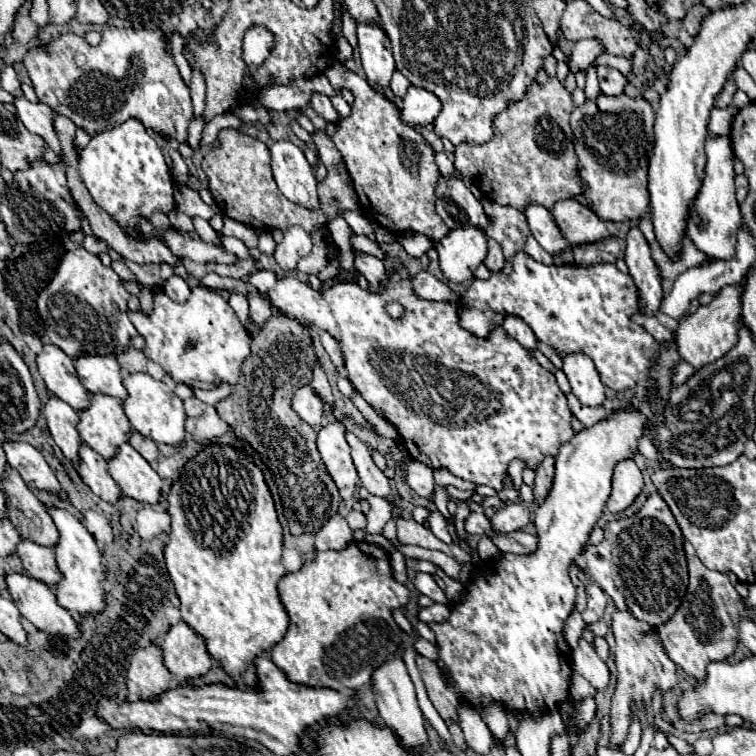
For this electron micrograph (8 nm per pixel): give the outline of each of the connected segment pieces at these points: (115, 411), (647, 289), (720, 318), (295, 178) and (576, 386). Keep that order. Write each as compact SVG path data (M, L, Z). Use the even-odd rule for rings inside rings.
M89 393L89 407L79 411L77 431L83 443L101 457L111 459L115 449L127 441L131 425L119 399L105 393Z
M631 227L627 233L627 249L625 249L625 263L629 273L641 293L641 311L645 315L655 315L657 307L663 299L663 285L661 285L661 271L651 257L651 249L639 227Z
M739 285L725 287L709 305L701 305L693 315L679 321L679 327L675 331L675 345L677 345L679 357L689 365L693 365L695 369L701 369L703 365L717 361L735 345L739 325L741 325Z
M275 141L271 145L271 169L281 193L307 209L319 209L317 181L303 151L291 141Z
M569 353L563 357L563 371L571 383L575 397L583 405L601 405L605 401L605 385L595 363L585 353Z

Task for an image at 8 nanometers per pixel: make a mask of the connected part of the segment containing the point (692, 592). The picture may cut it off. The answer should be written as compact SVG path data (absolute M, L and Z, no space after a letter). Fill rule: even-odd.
M683 541L683 549L689 565L687 595L683 597L681 609L675 613L671 621L667 621L667 625L659 627L657 635L667 657L701 683L709 661L721 661L735 651L739 641L735 633L735 621L739 621L739 617L751 617L751 607L745 607L741 603L741 597L737 595L735 587L729 585L727 575L719 571L709 571L699 561L689 541Z

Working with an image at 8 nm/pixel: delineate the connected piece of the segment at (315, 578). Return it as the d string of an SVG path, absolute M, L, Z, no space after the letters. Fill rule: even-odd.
M353 541L343 551L317 551L315 561L305 563L297 573L287 573L277 589L289 615L289 629L269 651L269 657L293 683L327 689L359 689L369 683L371 673L401 645L401 629L395 625L391 611L403 607L411 595L405 585L393 579L389 553L377 545Z

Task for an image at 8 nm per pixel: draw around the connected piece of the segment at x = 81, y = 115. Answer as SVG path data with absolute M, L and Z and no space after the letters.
M143 23L137 27L105 29L103 41L97 47L69 31L49 43L29 47L23 65L39 101L73 119L73 123L89 135L121 125L133 117L141 121L145 129L185 143L187 123L193 117L191 89L167 49L167 39L169 33L165 29Z

